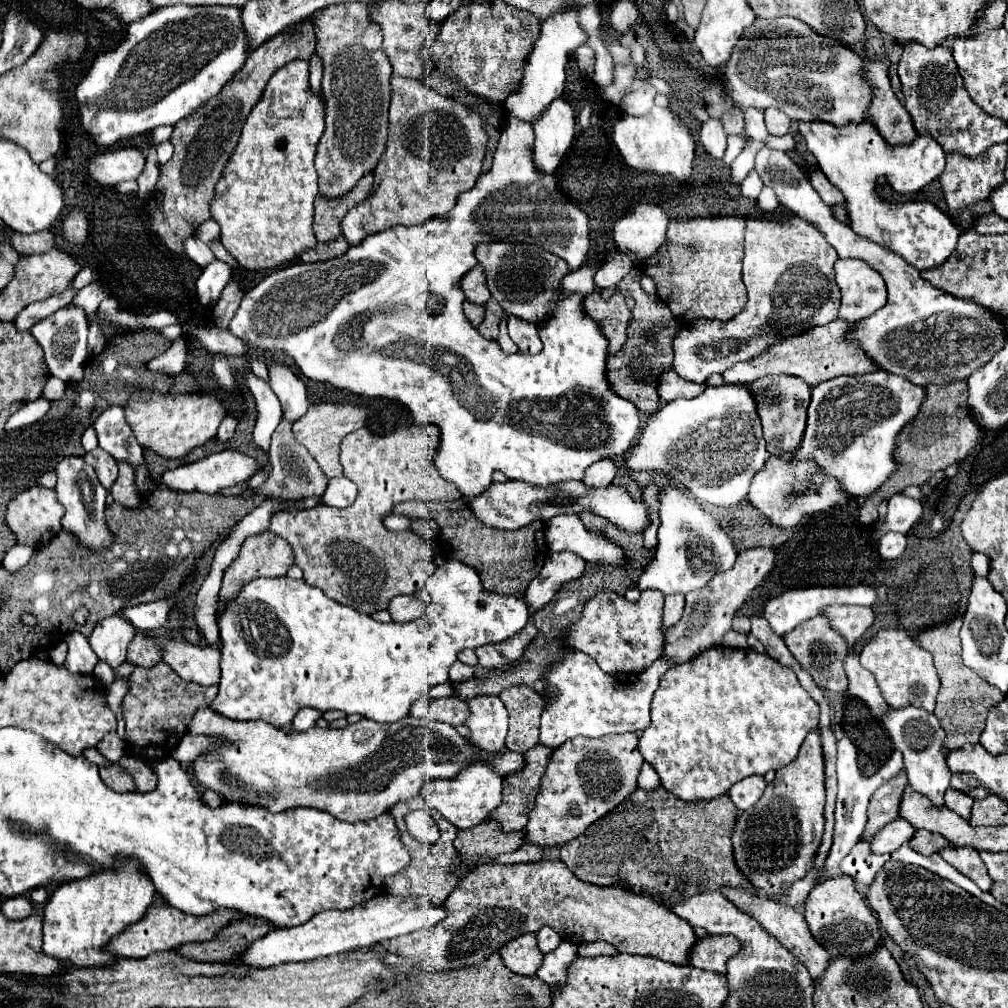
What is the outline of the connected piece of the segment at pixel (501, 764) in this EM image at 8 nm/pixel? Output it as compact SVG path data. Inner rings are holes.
M502 752L502 756L494 756L494 768L498 768L498 772L502 772L502 776L508 776L508 774L514 774L522 768L524 760L518 752Z

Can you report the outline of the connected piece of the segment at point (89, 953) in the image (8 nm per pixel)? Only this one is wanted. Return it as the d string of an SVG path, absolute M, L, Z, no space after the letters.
M120 858L116 868L110 872L94 874L78 882L68 882L62 884L54 890L54 894L48 898L44 906L44 944L42 950L46 956L60 960L60 962L70 962L76 968L106 968L114 966L118 956L112 954L108 948L110 940L114 936L120 936L130 924L136 924L138 920L144 918L148 906L154 902L154 886L150 878L140 870L138 860L126 860Z

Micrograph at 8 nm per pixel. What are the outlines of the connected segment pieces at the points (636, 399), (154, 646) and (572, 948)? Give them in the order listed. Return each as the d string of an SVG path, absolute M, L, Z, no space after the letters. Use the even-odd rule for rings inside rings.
M632 268L630 274L624 276L624 280L616 286L618 292L624 296L632 296L636 300L636 306L632 310L634 318L628 328L628 340L626 344L608 358L608 380L612 382L614 390L620 396L626 396L632 400L640 412L654 414L660 408L660 396L658 396L658 378L662 372L672 368L674 360L674 340L678 332L682 330L680 322L672 316L670 308L658 300L658 296L650 296L640 288L642 270Z
M136 632L127 653L126 660L134 666L150 668L162 660L162 648L158 648L158 638L148 632Z
M562 940L560 946L554 952L544 954L544 964L538 970L538 978L544 980L544 982L548 982L548 984L564 982L564 978L566 978L566 966L574 960L576 950L578 950L576 944Z

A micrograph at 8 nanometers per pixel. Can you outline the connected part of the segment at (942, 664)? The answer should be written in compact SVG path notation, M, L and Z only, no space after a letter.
M956 618L952 622L928 628L918 636L920 646L934 656L934 666L942 682L938 698L936 698L934 714L938 716L942 728L948 732L946 742L944 742L946 750L958 750L960 746L966 746L966 744L978 744L988 710L994 704L1004 700L1004 694L998 688L986 684L978 674L974 674L970 668L962 664L960 634L958 634L960 626L962 626L962 618Z

